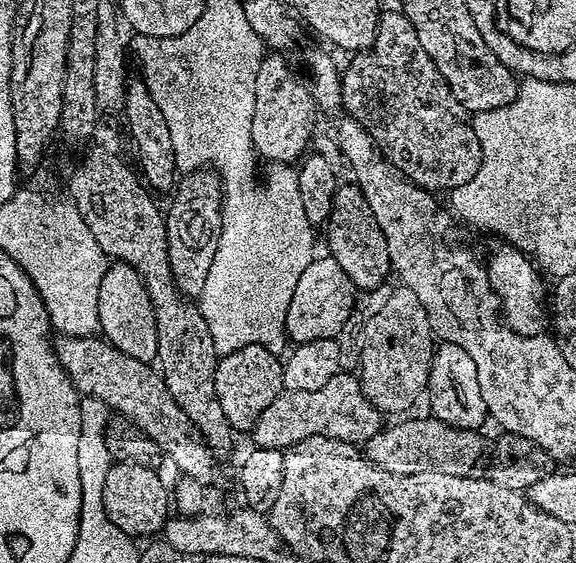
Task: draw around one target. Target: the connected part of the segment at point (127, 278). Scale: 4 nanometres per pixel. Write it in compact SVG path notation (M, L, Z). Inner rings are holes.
M114 262L103 271L98 282L98 328L113 348L118 348L136 360L150 362L157 357L154 313L150 307L146 285L132 266Z

